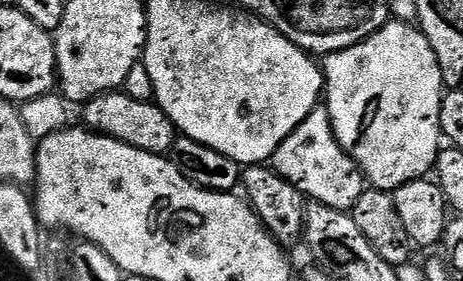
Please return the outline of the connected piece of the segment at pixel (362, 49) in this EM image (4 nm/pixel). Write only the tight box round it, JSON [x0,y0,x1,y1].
[321,21,445,193]

